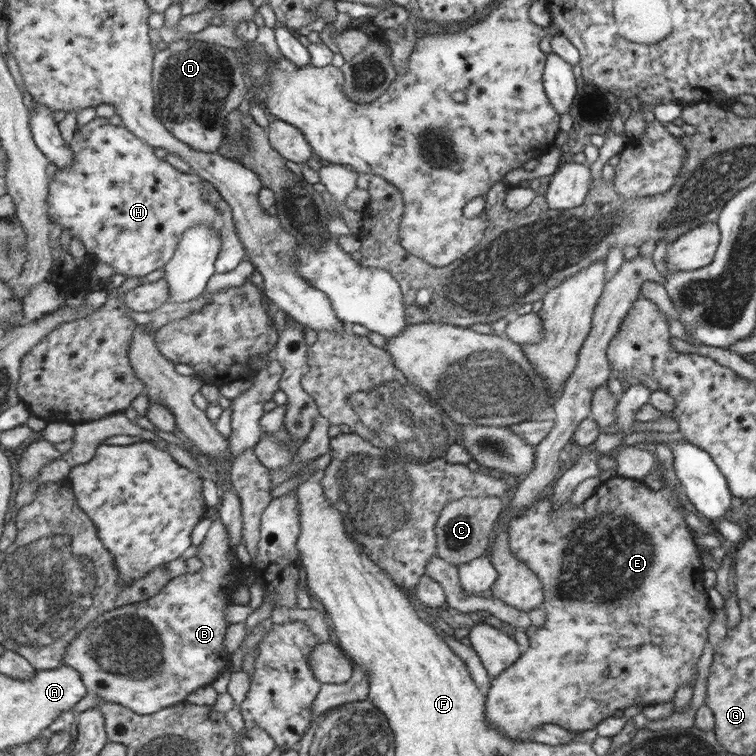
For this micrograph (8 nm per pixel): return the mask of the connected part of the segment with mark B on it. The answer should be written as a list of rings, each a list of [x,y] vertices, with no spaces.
[[[220,519],[213,521],[196,554],[203,564],[199,571],[173,578],[170,585],[154,598],[115,608],[98,616],[67,649],[64,666],[75,667],[82,674],[89,692],[101,696],[105,702],[131,707],[142,715],[158,713],[177,705],[197,689],[213,684],[228,668],[231,660],[232,652],[227,652],[225,648],[230,625],[226,612],[232,604],[229,593],[242,585],[244,571],[248,568],[243,562],[232,561],[231,539],[223,522]]]

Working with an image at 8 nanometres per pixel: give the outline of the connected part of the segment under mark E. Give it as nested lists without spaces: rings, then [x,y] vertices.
[[[624,477],[610,478],[601,482],[595,492],[577,507],[571,507],[569,500],[554,506],[551,496],[543,496],[531,506],[524,507],[523,514],[504,520],[505,532],[509,535],[510,550],[541,580],[545,588],[545,600],[541,607],[545,609],[546,619],[540,627],[529,626],[525,633],[528,635],[527,648],[518,657],[513,665],[508,666],[498,676],[490,678],[490,687],[487,689],[486,719],[501,732],[505,738],[516,741],[528,740],[535,728],[541,728],[542,724],[556,724],[569,732],[579,733],[589,731],[602,721],[603,718],[611,718],[612,714],[619,714],[628,706],[661,704],[669,702],[674,697],[674,692],[684,684],[690,684],[696,667],[699,666],[699,658],[703,658],[703,650],[707,650],[707,638],[711,638],[711,626],[715,626],[715,607],[711,606],[710,596],[707,595],[707,578],[703,578],[703,563],[700,546],[695,544],[691,528],[683,519],[679,507],[692,509],[687,502],[679,499],[668,487],[654,492],[645,487],[642,482]]]

